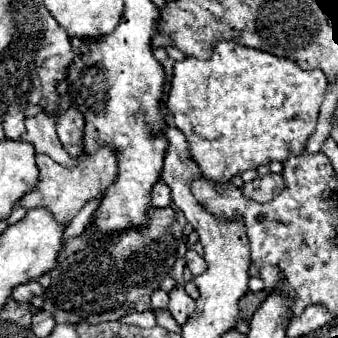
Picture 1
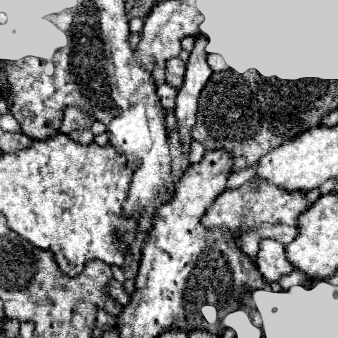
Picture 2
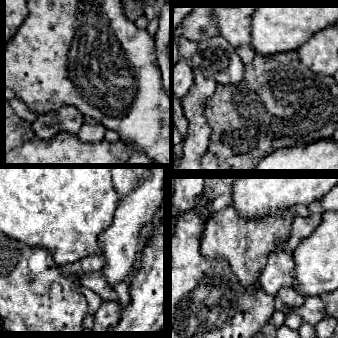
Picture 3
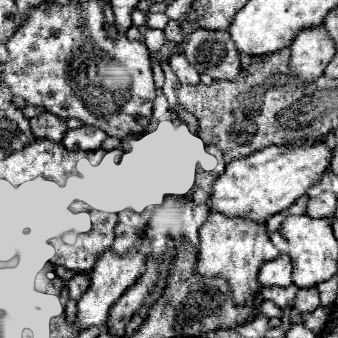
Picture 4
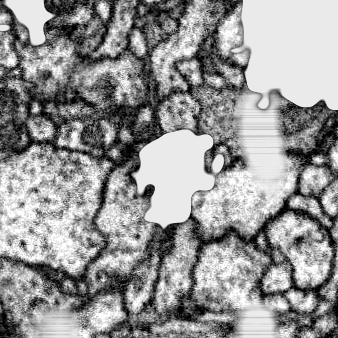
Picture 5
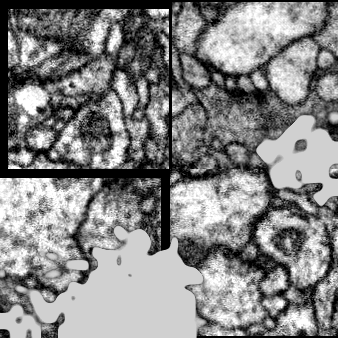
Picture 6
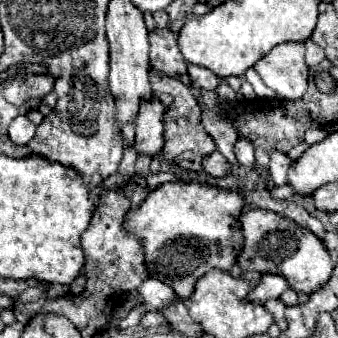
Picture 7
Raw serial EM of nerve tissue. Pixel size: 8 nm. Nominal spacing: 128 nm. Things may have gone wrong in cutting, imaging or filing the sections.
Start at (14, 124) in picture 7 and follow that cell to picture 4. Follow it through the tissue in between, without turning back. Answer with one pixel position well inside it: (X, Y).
(45, 126)

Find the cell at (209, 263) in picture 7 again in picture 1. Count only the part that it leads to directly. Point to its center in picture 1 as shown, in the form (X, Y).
(22, 252)

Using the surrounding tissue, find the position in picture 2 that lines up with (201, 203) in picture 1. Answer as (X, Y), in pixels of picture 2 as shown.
(152, 126)

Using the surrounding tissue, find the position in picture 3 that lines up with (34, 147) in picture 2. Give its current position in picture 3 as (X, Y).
(40, 141)

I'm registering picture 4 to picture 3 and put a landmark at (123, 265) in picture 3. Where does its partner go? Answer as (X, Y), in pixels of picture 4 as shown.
(129, 273)

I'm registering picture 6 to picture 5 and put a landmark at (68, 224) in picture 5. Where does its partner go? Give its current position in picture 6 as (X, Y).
(59, 232)

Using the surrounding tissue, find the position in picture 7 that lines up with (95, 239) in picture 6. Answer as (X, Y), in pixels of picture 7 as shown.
(104, 231)

